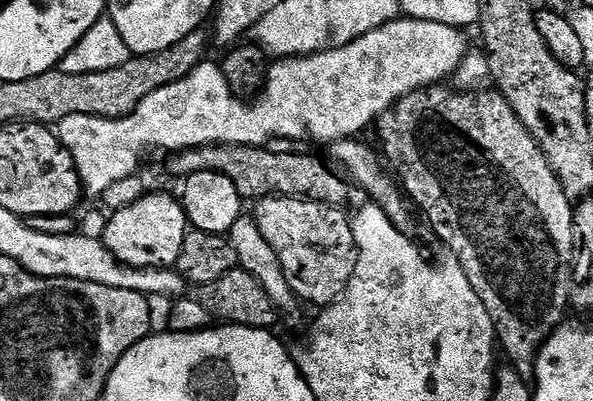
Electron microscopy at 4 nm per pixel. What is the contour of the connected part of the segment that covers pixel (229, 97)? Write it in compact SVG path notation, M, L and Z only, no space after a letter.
M395 18L376 30L355 35L353 40L341 46L330 46L310 56L275 59L269 65L262 91L253 102L247 102L231 92L217 63L203 62L184 78L148 94L148 98L144 98L144 102L140 102L140 106L127 116L109 120L88 114L68 114L68 118L56 125L56 135L72 154L76 170L82 178L81 191L94 198L101 198L104 190L108 190L108 186L112 186L119 176L133 173L149 148L163 148L166 154L175 154L182 149L200 148L207 144L265 146L274 139L314 142L326 139L333 142L354 138L369 124L371 127L400 98L420 88L437 85L445 81L442 80L445 76L453 77L463 67L462 59L466 56L466 40L462 36L465 36L463 29L440 22Z

